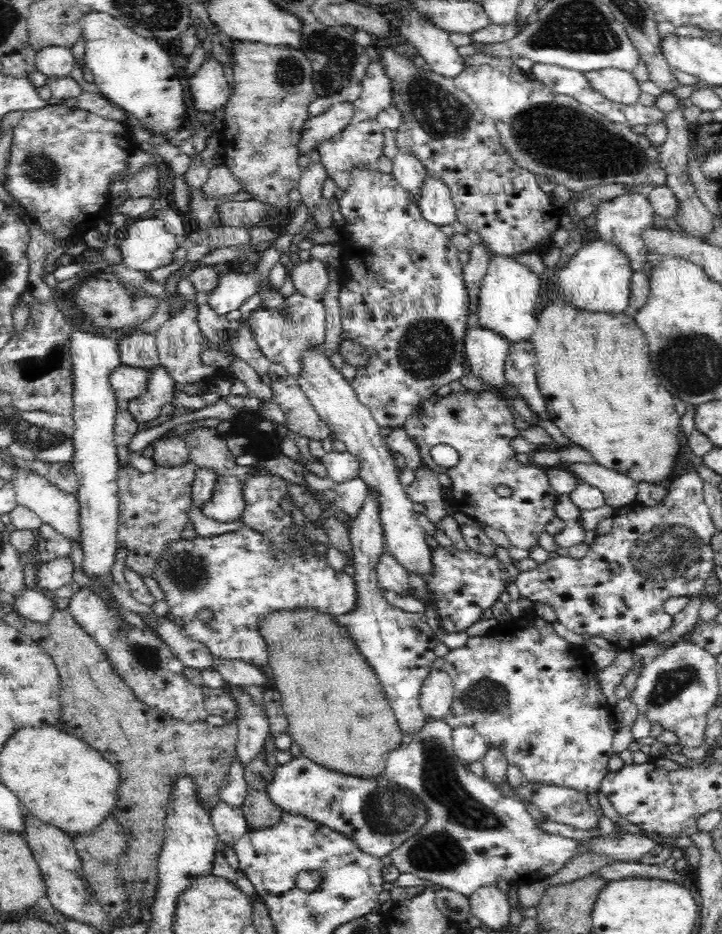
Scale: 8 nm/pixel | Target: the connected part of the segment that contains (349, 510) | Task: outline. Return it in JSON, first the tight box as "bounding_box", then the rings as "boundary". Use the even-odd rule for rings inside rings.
{"bounding_box":[334,477,370,528],"boundary":[[[356,477],[353,480],[336,484],[334,490],[336,492],[335,506],[348,514],[348,524],[352,528],[360,508],[367,502],[370,489],[362,478]]]}

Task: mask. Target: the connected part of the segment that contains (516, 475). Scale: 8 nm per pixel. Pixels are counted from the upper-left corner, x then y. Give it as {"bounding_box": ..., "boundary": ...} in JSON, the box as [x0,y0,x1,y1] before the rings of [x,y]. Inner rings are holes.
{"bounding_box":[404,387,557,548],"boundary":[[[489,387],[473,395],[450,393],[447,396],[428,396],[420,402],[420,414],[411,414],[406,419],[404,429],[416,444],[423,464],[436,474],[447,474],[452,478],[449,493],[456,503],[457,515],[475,519],[503,532],[512,546],[532,548],[546,542],[545,529],[555,518],[557,496],[550,485],[545,468],[536,464],[524,465],[516,459],[516,452],[510,441],[519,435],[519,424],[510,403],[510,395],[502,390]],[[438,444],[449,444],[460,455],[460,461],[453,468],[438,466],[430,455],[430,450]],[[507,486],[512,491],[508,498],[498,496],[496,488]]]}

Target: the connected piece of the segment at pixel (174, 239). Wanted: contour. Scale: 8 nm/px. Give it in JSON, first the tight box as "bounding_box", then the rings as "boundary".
{"bounding_box":[118,215,179,273],"boundary":[[[152,215],[127,225],[126,237],[118,247],[121,261],[129,268],[147,273],[171,264],[179,238],[166,228],[164,221]]]}

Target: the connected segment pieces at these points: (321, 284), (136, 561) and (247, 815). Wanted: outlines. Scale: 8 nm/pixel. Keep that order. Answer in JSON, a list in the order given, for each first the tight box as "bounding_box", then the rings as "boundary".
[{"bounding_box":[291,258,330,301],"boundary":[[[312,258],[309,262],[301,262],[291,269],[291,279],[300,294],[321,301],[330,286],[327,265]]]},{"bounding_box":[117,461,197,578],"boundary":[[[189,461],[182,466],[158,466],[147,474],[132,467],[117,471],[120,502],[117,536],[119,544],[129,552],[125,566],[140,576],[152,578],[153,564],[160,558],[160,552],[168,542],[182,539],[182,531],[190,521],[188,512],[193,506],[191,491],[197,470]]]},{"bounding_box":[241,757,281,830],"boundary":[[[257,757],[245,766],[247,795],[241,809],[249,830],[273,826],[280,819],[281,810],[271,801],[267,791],[273,770],[274,767]]]}]

